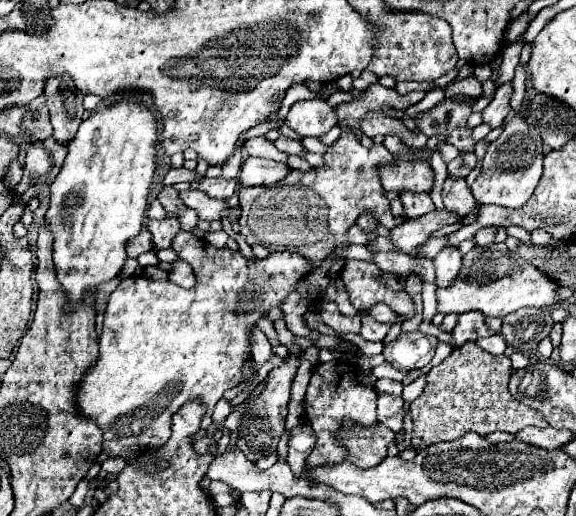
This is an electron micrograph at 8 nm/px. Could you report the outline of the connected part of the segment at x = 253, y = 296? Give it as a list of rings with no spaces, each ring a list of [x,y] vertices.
[[[183,230],[175,236],[173,250],[179,254],[181,260],[191,264],[191,268],[195,272],[195,278],[197,278],[195,288],[185,290],[185,288],[181,288],[181,286],[177,286],[177,284],[173,284],[169,280],[151,280],[151,278],[145,278],[145,276],[131,276],[131,278],[121,280],[117,290],[109,296],[109,304],[107,304],[107,310],[105,310],[103,330],[101,330],[101,338],[99,338],[99,360],[91,366],[91,370],[87,370],[85,378],[77,386],[75,406],[79,410],[79,416],[83,416],[87,420],[93,420],[101,428],[101,432],[103,432],[103,452],[107,456],[111,456],[111,458],[127,460],[127,464],[135,464],[141,456],[155,454],[171,438],[171,418],[185,402],[197,400],[197,402],[201,402],[205,406],[205,414],[203,414],[203,420],[201,420],[201,432],[199,434],[203,436],[207,432],[207,426],[211,424],[213,406],[221,400],[225,390],[229,390],[229,388],[233,388],[233,386],[237,386],[241,382],[241,370],[243,370],[243,366],[245,366],[245,362],[249,358],[249,352],[251,352],[251,326],[255,326],[257,318],[265,316],[271,306],[281,306],[281,302],[287,298],[287,294],[295,290],[297,280],[307,274],[307,260],[303,260],[301,256],[291,256],[291,252],[277,252],[277,254],[267,256],[265,260],[247,262],[239,252],[231,252],[229,248],[217,250],[211,244],[203,242],[201,238],[195,238],[191,232],[183,232]]]

